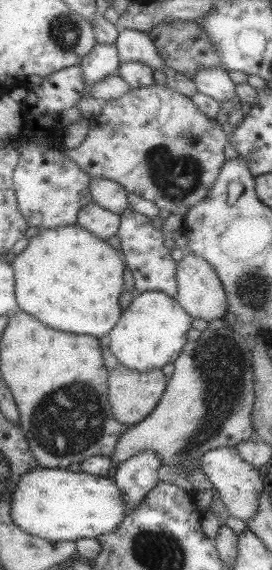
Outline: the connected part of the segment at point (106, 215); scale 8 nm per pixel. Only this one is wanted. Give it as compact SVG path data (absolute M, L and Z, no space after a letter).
M91 202L81 208L76 223L81 228L97 235L97 238L108 240L118 235L120 215Z

